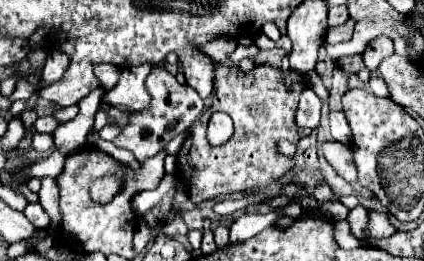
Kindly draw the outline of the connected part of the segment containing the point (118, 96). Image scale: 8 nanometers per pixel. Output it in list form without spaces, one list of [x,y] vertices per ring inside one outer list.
[[[138,65],[134,69],[124,69],[118,85],[104,93],[102,103],[108,103],[120,111],[140,111],[150,105],[150,95],[146,91],[146,75],[152,65]]]

